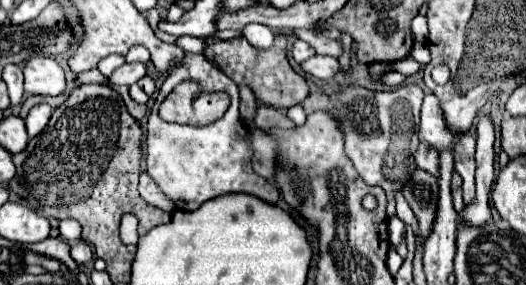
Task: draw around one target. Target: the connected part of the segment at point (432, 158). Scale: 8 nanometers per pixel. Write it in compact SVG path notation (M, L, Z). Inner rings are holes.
M422 143L416 153L416 163L420 169L436 175L438 173L438 151L434 151L434 147L430 147L430 143Z

